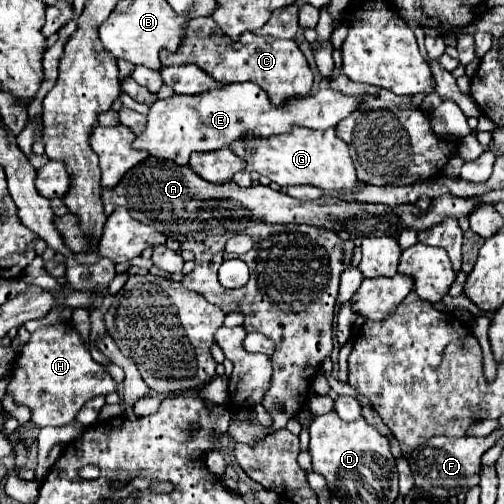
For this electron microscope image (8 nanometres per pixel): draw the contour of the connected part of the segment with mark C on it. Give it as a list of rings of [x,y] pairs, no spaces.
[[[210,17],[192,19],[186,27],[186,35],[178,51],[172,53],[162,50],[160,62],[163,67],[194,63],[202,71],[218,79],[218,83],[222,85],[252,81],[270,95],[270,101],[274,105],[280,105],[290,97],[308,95],[314,81],[312,69],[308,67],[308,61],[298,49],[296,41],[278,41],[274,37],[258,37],[254,33],[244,33],[238,41],[232,41],[228,35],[222,35],[218,25]]]

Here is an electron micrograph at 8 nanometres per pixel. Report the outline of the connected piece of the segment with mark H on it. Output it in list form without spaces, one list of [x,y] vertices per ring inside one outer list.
[[[72,323],[38,327],[22,347],[8,383],[8,393],[14,401],[32,409],[32,423],[36,427],[68,425],[76,419],[76,413],[86,401],[94,399],[94,395],[114,393],[116,389],[116,381],[90,357],[90,351],[84,347]]]

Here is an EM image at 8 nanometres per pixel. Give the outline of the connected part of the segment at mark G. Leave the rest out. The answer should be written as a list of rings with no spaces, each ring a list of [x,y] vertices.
[[[294,129],[286,135],[274,137],[254,137],[246,135],[230,145],[230,149],[246,163],[248,173],[256,171],[270,181],[278,183],[280,187],[290,185],[316,185],[326,191],[340,191],[340,189],[354,189],[360,185],[356,179],[354,163],[350,159],[350,151],[342,139],[336,137],[334,129],[314,131],[314,129]]]

